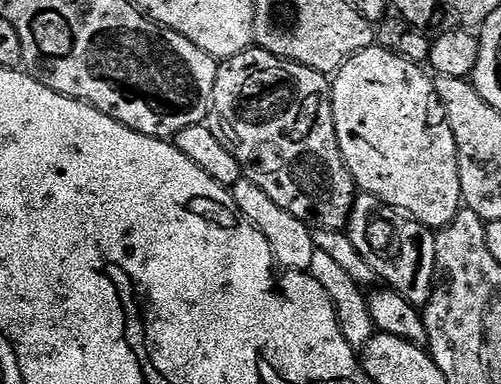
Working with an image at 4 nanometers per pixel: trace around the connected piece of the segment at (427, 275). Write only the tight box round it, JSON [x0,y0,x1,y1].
[348,193,436,309]

